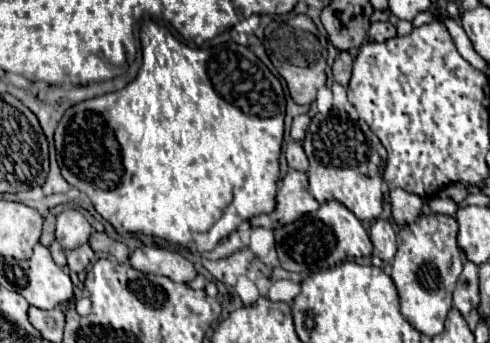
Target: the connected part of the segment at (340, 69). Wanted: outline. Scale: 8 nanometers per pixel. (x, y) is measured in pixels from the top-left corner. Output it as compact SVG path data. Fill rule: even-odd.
M342 51L340 57L334 61L332 65L332 73L334 73L334 79L340 83L340 85L348 85L350 81L350 75L352 75L352 61L354 57L348 53L348 51Z

